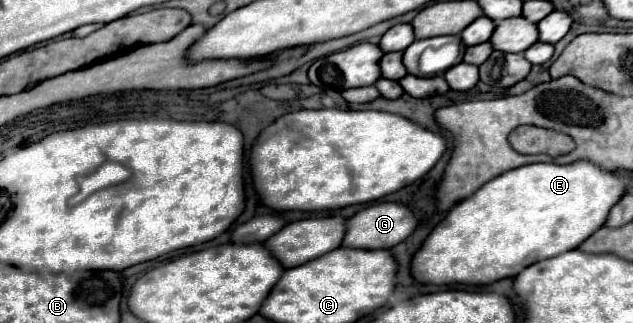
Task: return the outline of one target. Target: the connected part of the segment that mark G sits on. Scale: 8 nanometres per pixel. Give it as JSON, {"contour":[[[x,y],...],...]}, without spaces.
{"contour":[[[394,201],[374,203],[348,219],[348,227],[346,227],[342,245],[356,247],[356,249],[390,249],[396,243],[404,241],[416,229],[416,225],[418,225],[418,221],[416,221],[414,213],[404,203],[394,203]]]}

